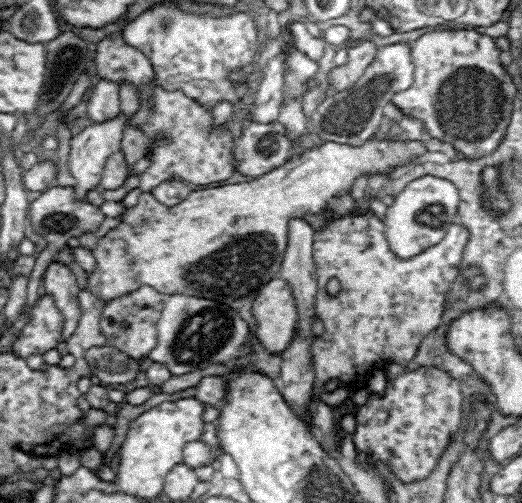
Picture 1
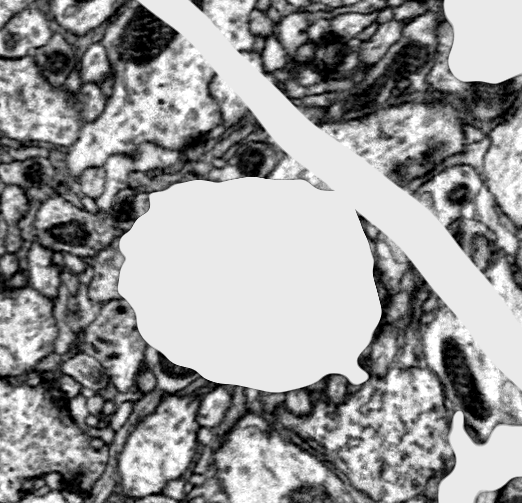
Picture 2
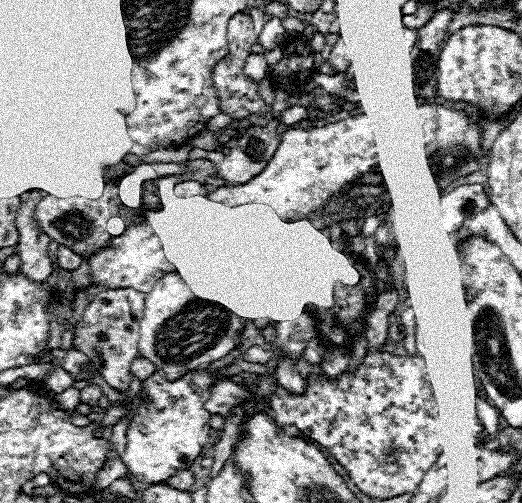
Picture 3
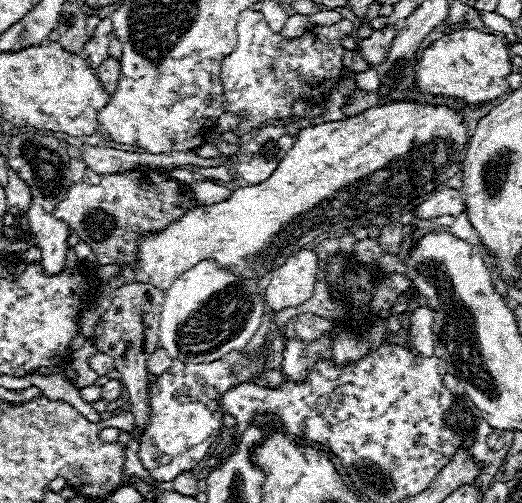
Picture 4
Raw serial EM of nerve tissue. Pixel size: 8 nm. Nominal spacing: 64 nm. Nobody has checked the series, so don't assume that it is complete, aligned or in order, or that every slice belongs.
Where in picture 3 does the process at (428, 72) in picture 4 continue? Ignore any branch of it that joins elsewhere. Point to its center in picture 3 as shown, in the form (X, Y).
(486, 65)

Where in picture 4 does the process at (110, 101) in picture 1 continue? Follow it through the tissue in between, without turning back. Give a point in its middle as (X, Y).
(110, 71)

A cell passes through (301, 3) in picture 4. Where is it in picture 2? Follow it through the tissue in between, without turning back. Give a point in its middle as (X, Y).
(299, 0)

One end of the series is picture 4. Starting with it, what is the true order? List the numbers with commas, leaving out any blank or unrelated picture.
4, 3, 2, 1

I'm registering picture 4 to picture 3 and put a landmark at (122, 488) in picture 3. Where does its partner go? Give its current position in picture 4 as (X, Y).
(135, 486)

